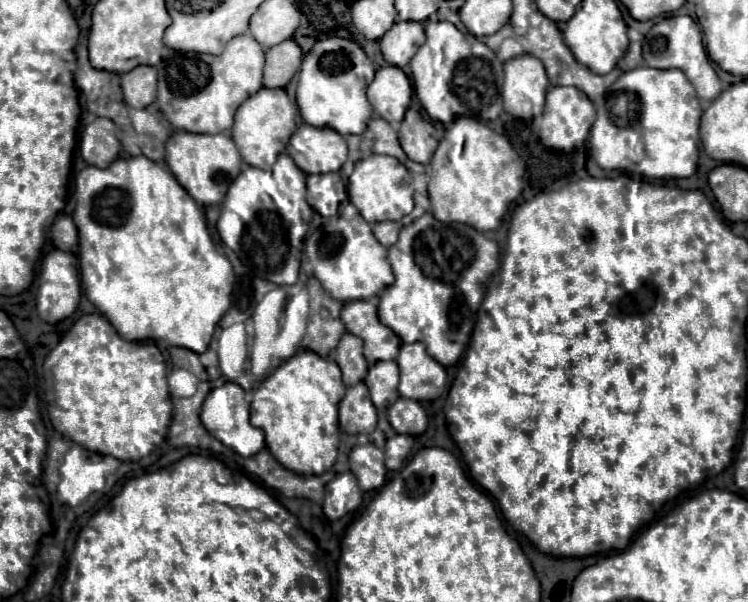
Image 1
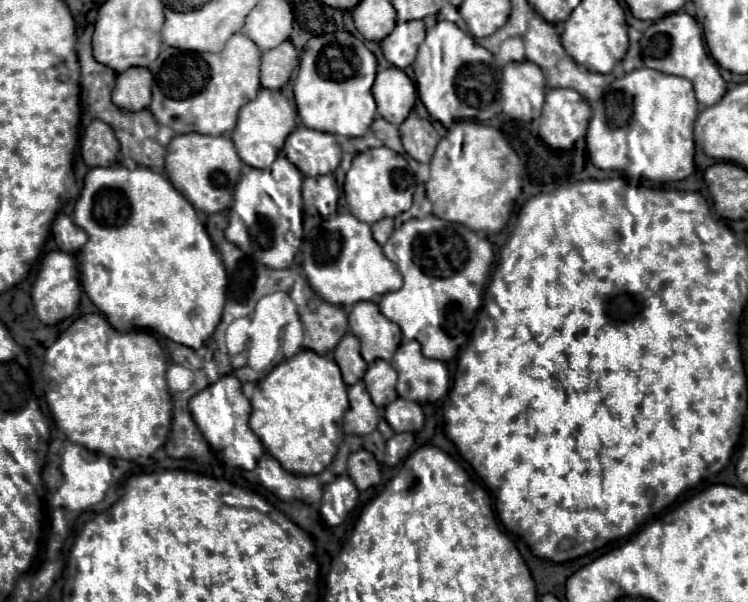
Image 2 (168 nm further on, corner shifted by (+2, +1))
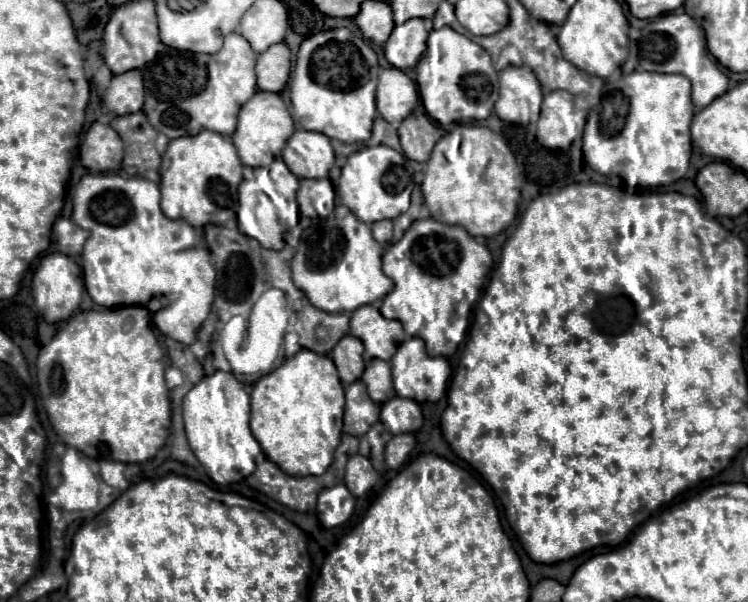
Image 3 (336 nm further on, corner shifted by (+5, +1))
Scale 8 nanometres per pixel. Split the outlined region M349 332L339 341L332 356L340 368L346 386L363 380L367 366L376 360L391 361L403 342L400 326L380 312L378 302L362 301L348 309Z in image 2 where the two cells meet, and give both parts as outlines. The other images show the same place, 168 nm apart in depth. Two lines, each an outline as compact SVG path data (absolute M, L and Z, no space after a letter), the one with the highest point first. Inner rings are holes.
M362 301L348 309L349 332L360 341L367 365L376 360L391 361L403 342L400 326L380 312L378 302Z
M352 332L342 337L332 356L340 368L346 386L363 380L368 365L362 358L360 341Z

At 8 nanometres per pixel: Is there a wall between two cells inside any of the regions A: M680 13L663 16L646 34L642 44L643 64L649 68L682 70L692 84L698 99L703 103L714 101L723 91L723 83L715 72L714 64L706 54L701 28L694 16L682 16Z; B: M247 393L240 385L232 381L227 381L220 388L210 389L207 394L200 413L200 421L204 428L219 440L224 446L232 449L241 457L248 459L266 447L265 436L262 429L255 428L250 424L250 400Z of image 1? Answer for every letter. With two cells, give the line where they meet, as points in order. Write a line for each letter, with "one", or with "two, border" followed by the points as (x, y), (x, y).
A: one
B: one

